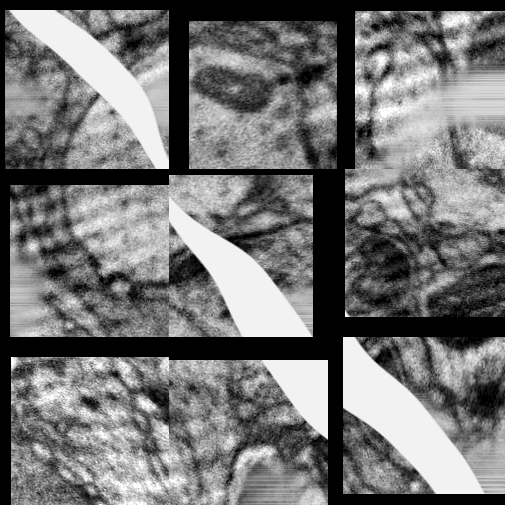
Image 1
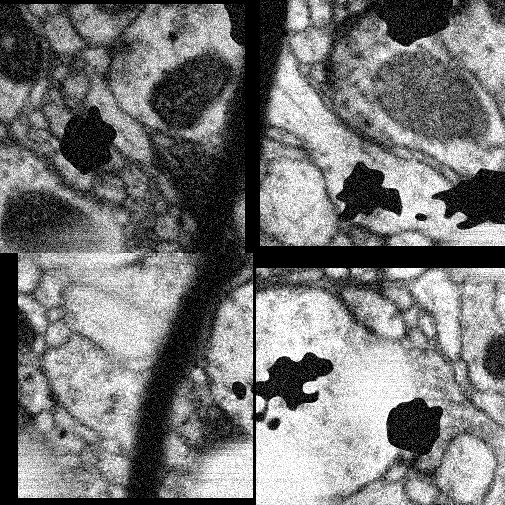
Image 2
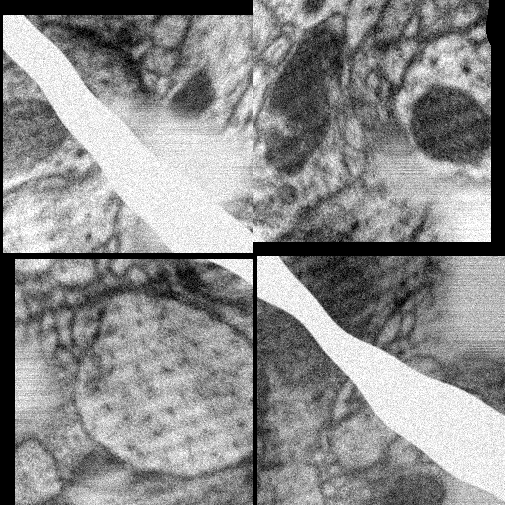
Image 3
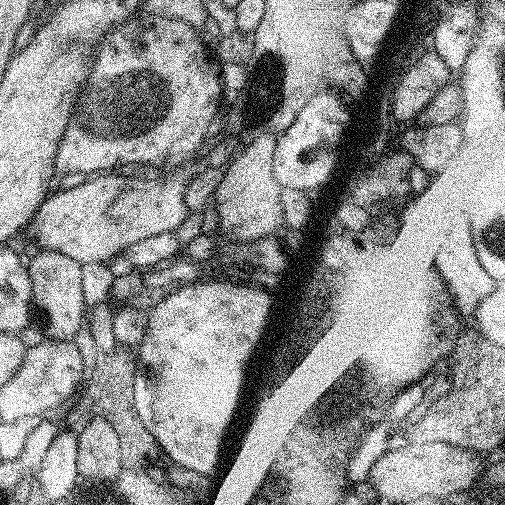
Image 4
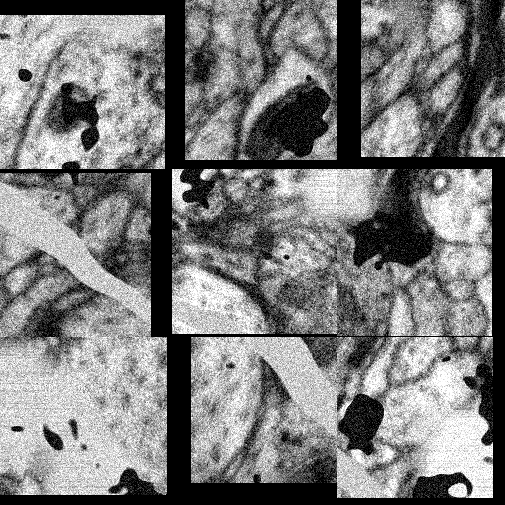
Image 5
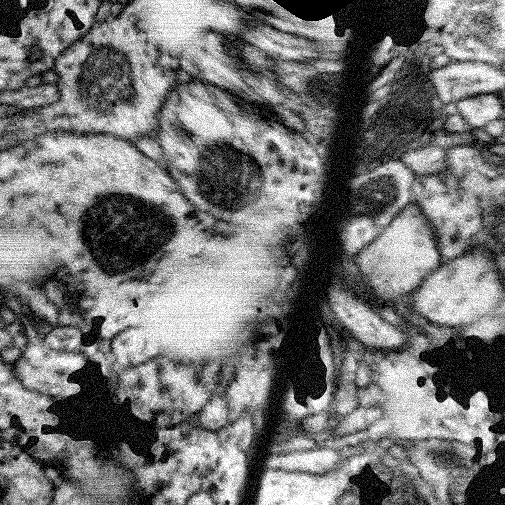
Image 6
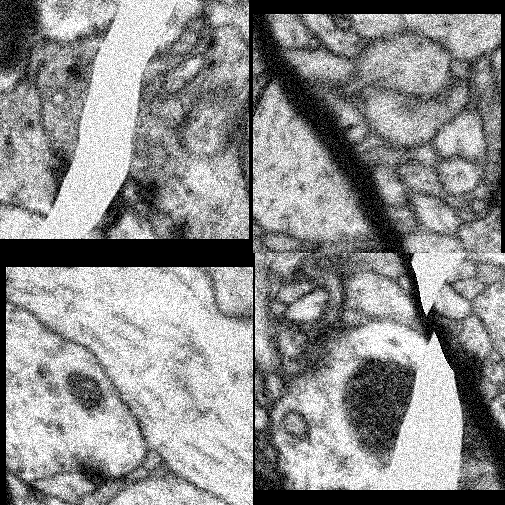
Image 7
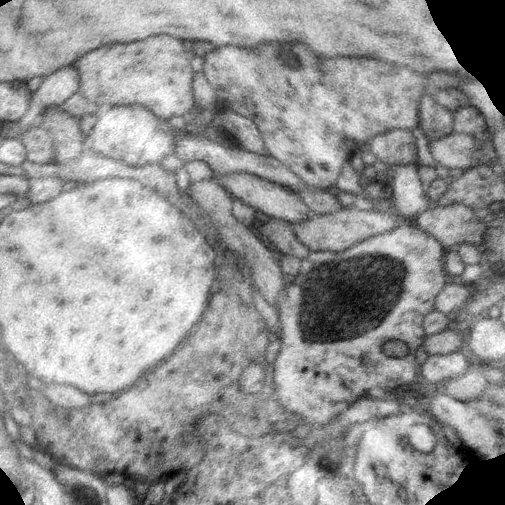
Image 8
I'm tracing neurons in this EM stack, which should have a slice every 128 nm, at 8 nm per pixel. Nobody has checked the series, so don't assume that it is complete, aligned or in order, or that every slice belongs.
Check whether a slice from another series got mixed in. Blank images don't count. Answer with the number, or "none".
6

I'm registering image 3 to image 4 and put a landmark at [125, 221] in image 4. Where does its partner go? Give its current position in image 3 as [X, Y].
[56, 239]

